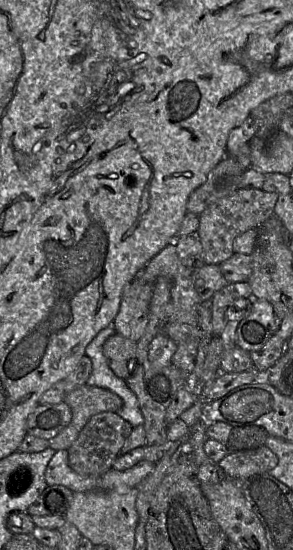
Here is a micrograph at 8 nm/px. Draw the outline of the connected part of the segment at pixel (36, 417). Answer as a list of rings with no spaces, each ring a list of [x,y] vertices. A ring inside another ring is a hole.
[[[68,404],[38,405],[27,419],[27,434],[50,440],[69,425],[72,412]]]

